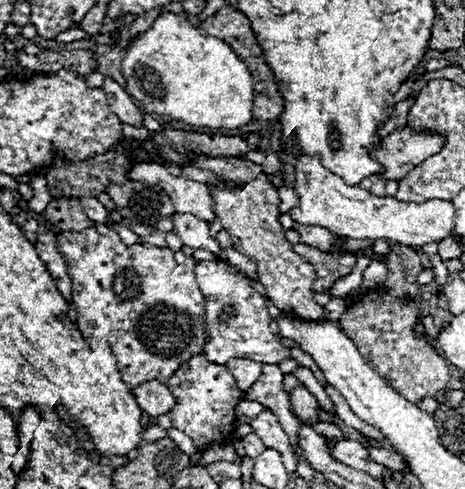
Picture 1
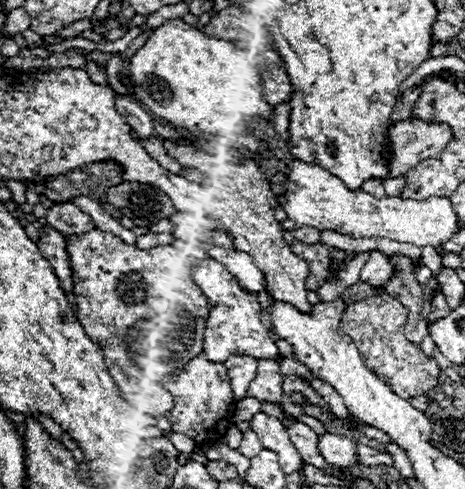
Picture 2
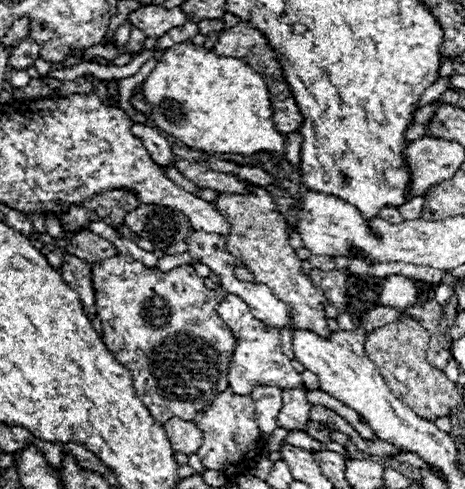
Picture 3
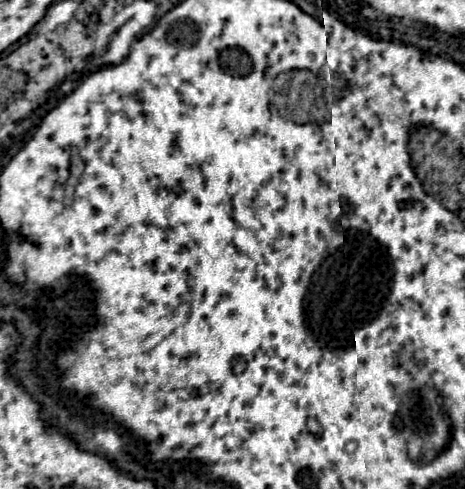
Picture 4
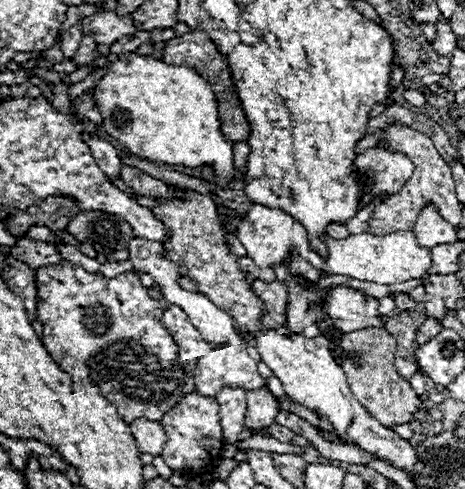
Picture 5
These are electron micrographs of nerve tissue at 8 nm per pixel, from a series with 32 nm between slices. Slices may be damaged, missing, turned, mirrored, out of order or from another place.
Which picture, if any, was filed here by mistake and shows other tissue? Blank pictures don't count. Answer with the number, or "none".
4

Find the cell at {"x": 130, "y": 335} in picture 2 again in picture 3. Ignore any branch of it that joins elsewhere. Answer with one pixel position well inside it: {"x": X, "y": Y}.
{"x": 164, "y": 326}

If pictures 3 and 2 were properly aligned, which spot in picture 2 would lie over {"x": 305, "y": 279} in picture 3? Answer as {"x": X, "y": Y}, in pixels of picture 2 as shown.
{"x": 286, "y": 249}

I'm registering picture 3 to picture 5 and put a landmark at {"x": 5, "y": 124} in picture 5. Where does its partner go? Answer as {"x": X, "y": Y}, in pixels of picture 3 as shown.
{"x": 58, "y": 120}

